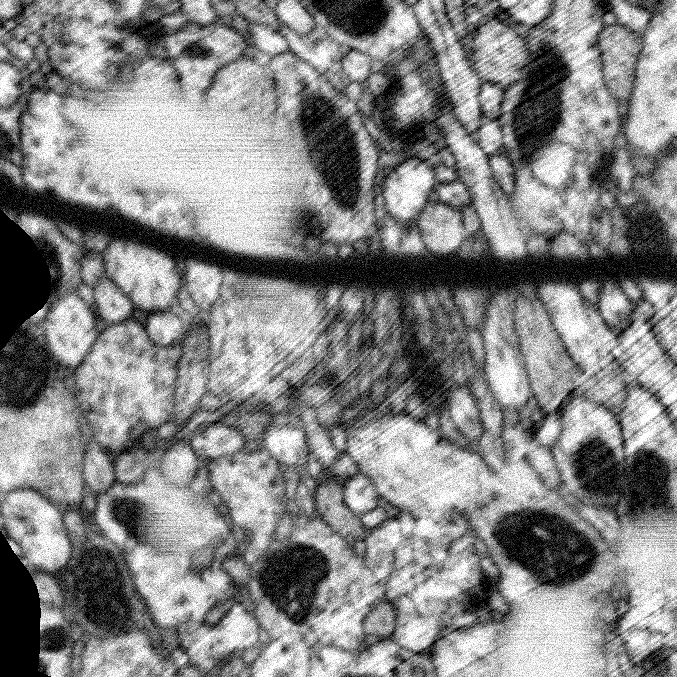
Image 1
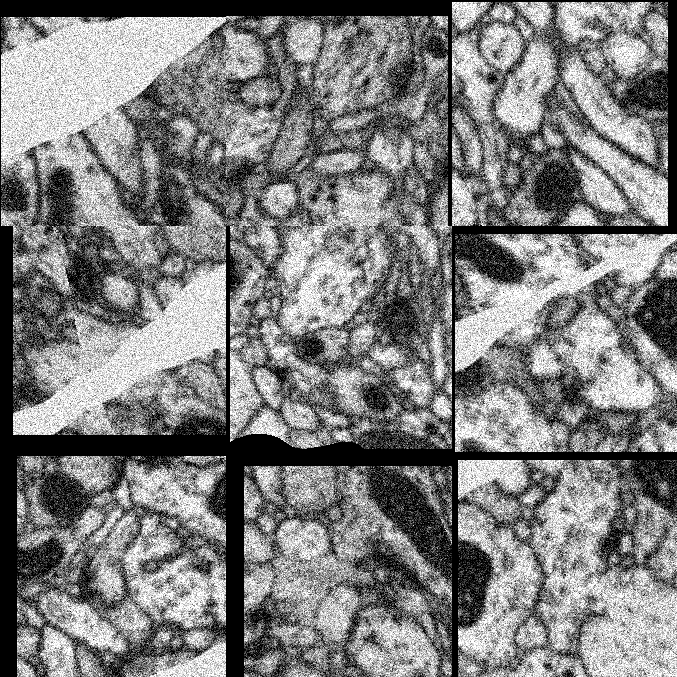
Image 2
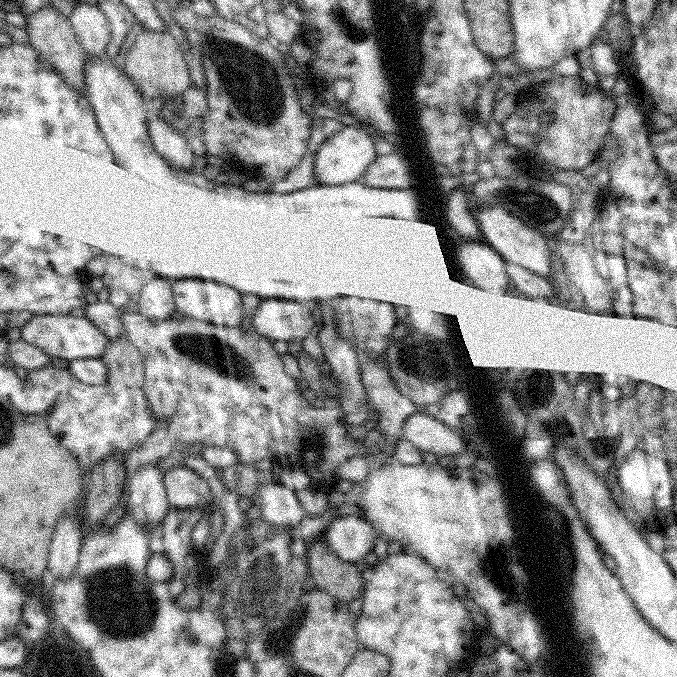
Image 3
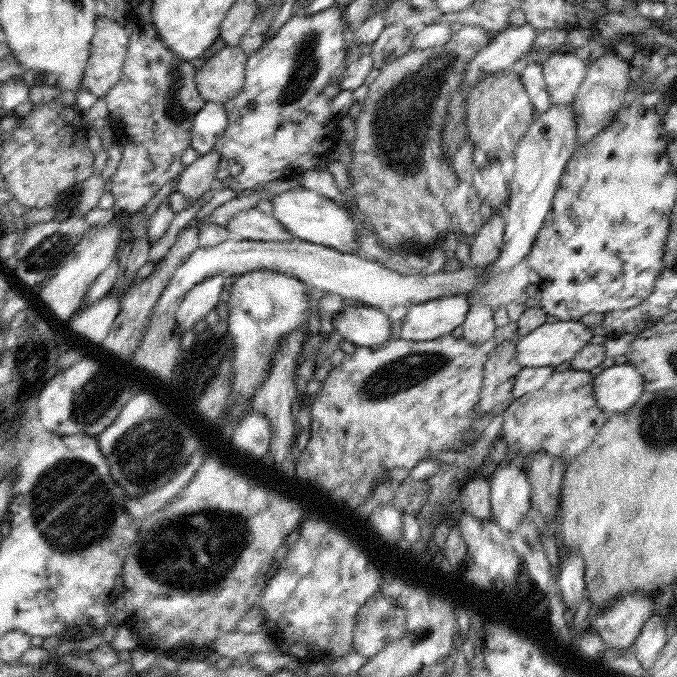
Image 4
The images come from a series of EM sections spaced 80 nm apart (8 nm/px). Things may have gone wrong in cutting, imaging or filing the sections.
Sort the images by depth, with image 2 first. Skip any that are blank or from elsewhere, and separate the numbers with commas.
2, 1, 3, 4

